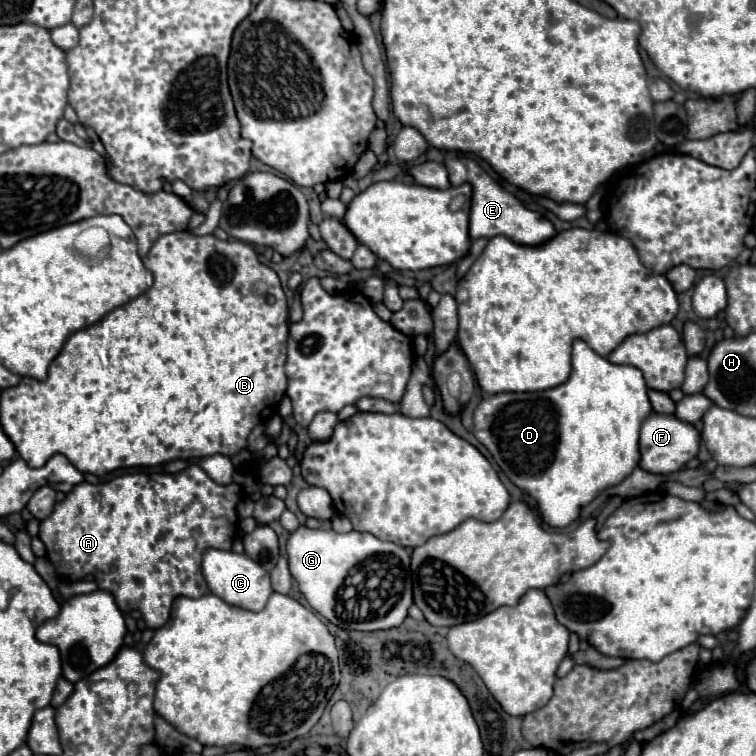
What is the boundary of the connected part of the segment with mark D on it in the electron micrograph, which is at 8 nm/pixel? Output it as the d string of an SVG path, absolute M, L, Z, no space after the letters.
M575 340L573 342L573 354L571 354L571 362L573 362L573 370L571 370L571 376L567 382L555 386L555 388L549 388L549 390L543 390L543 392L505 392L505 394L491 394L491 396L485 396L479 406L475 408L473 412L473 434L475 438L487 448L487 452L491 454L493 462L501 468L501 472L521 490L525 490L539 506L541 510L541 516L543 516L543 522L553 526L553 528L567 528L571 522L575 522L581 514L581 508L585 508L595 496L599 496L603 490L611 488L611 486L617 486L621 484L631 472L633 468L639 464L639 448L637 448L637 442L639 442L639 428L643 424L643 420L651 414L651 404L649 404L649 398L647 398L647 386L645 386L645 380L643 380L643 374L641 370L637 370L635 366L617 366L617 364L611 364L607 358L595 354L583 340Z

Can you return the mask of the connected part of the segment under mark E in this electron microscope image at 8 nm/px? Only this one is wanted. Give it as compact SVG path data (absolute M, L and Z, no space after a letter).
M455 152L445 154L445 166L449 170L449 182L451 186L461 186L461 184L471 184L473 186L473 198L471 198L471 218L469 218L469 236L475 238L493 238L493 236L507 236L513 242L527 244L527 246L537 246L539 242L545 242L555 234L553 224L543 218L537 212L527 210L513 194L505 192L477 162L469 158L455 158Z

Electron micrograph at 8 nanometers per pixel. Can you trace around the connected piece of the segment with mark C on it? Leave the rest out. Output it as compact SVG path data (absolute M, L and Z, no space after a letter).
M209 548L203 554L203 576L205 576L213 594L223 598L231 606L239 606L239 608L245 608L245 610L251 610L251 612L261 612L265 608L269 596L273 594L269 572L263 570L247 554Z

